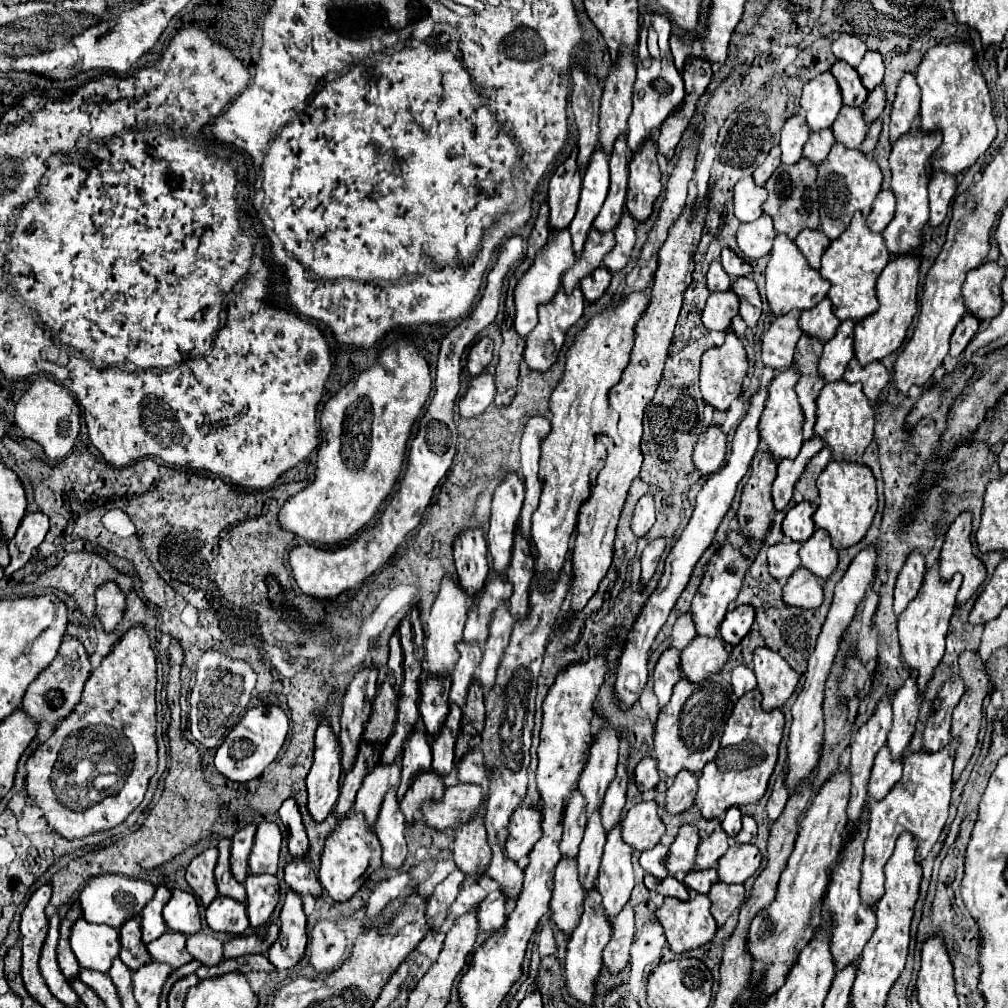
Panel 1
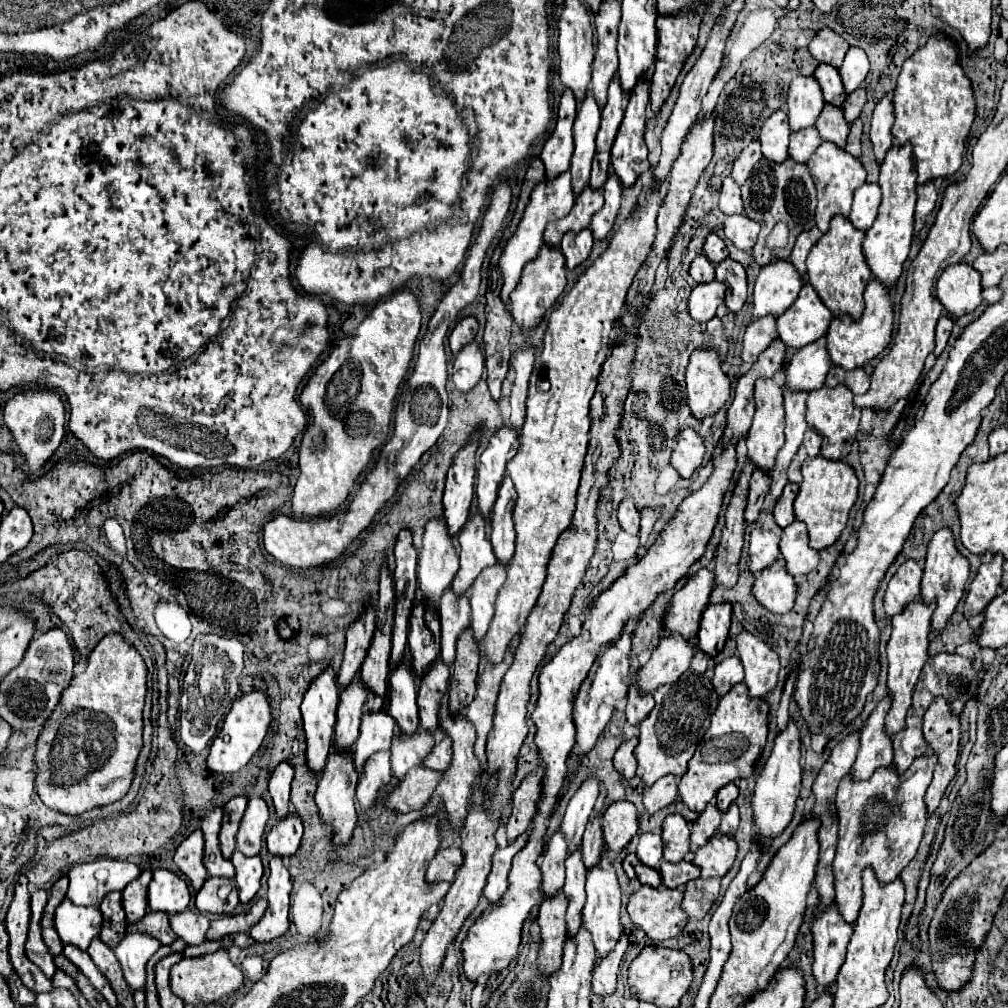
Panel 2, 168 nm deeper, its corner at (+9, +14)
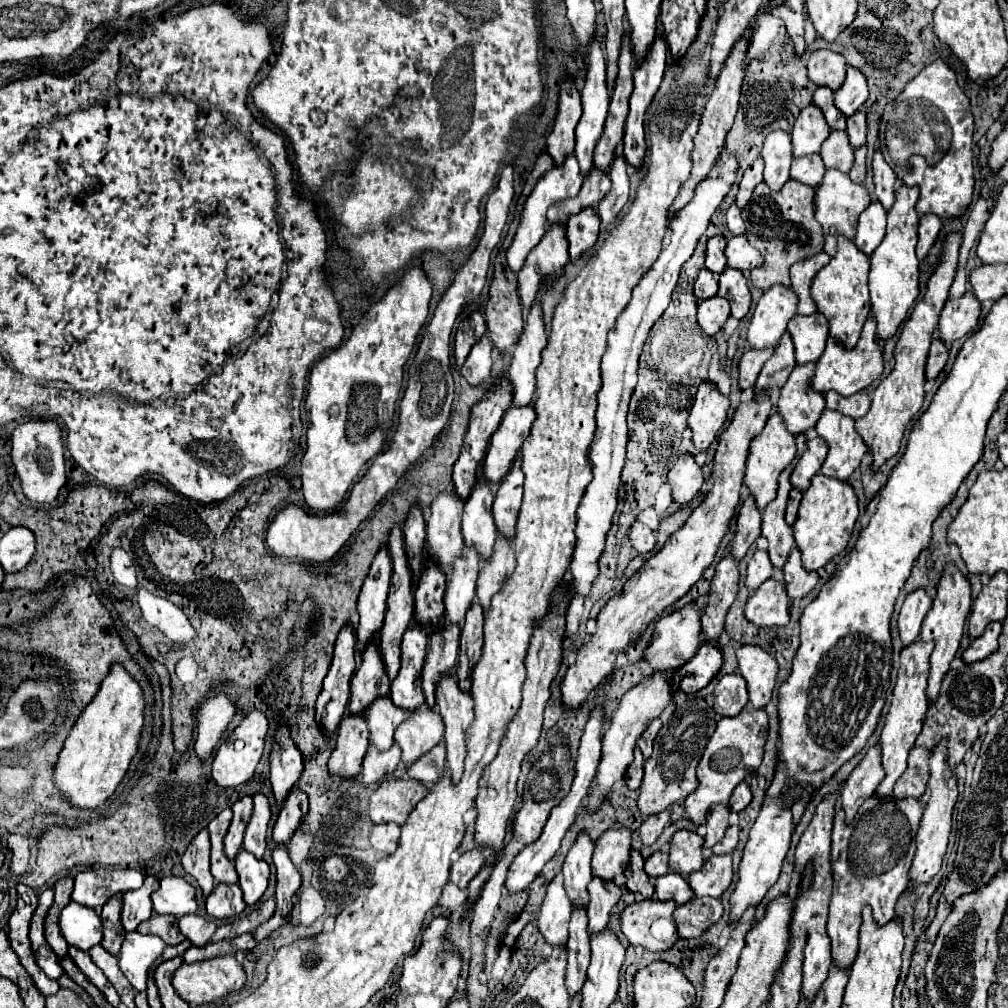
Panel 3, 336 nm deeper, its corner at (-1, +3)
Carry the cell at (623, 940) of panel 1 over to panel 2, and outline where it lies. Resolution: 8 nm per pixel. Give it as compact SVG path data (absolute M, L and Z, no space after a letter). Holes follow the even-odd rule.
M622 933L614 945L614 949L598 959L598 965L594 967L594 973L592 973L592 991L600 997L606 997L610 993L614 993L616 989L616 979L618 979L618 971L620 971L620 963L622 963L622 957L628 949L630 941L628 941L628 935Z

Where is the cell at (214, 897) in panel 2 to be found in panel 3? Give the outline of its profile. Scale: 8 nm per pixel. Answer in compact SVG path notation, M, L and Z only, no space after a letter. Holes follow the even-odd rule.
M218 884L206 898L206 910L214 918L232 918L246 908L238 884Z

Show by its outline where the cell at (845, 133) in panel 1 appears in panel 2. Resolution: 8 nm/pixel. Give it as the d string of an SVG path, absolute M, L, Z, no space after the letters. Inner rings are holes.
M826 103L818 121L816 121L816 129L820 131L822 141L832 141L838 147L844 147L846 137L850 133L850 123L844 119L844 113L840 107Z

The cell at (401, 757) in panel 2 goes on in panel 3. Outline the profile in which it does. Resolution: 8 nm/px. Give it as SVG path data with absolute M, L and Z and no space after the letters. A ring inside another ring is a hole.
M428 704L418 706L408 718L396 728L394 740L402 748L402 762L408 766L418 756L424 756L436 742L444 736L444 724L440 720L440 712L430 708Z

